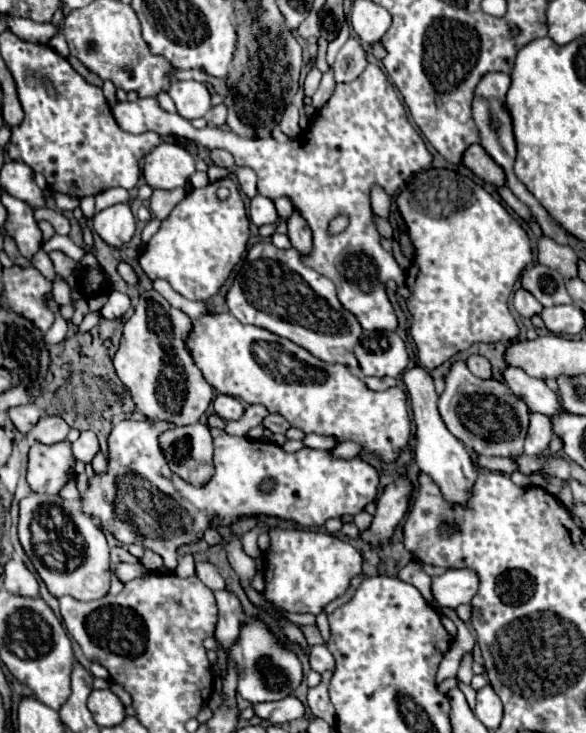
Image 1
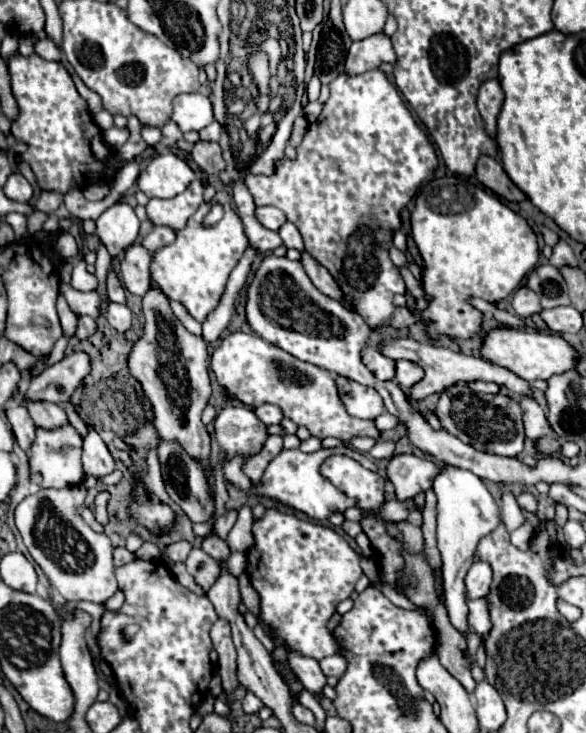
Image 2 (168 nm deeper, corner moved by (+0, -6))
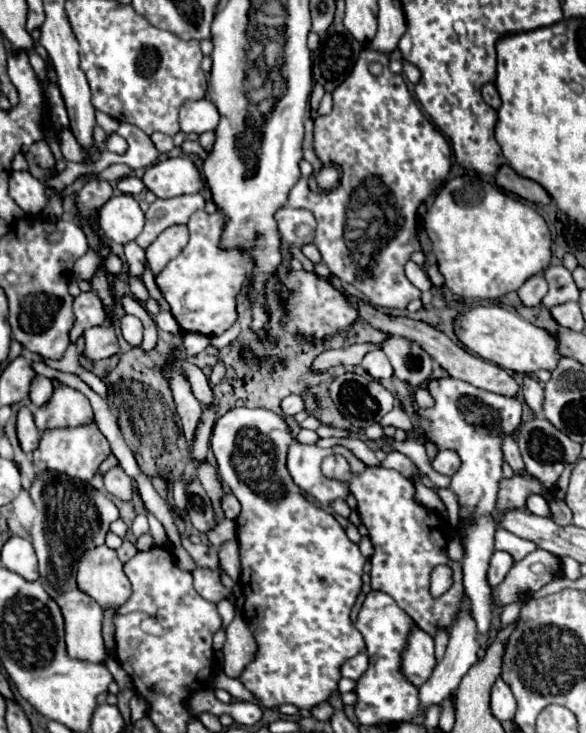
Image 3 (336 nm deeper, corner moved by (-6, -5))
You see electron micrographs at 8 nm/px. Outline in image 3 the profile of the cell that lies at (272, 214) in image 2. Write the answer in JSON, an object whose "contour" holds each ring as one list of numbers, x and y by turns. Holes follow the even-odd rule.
{"contour":[[282,207,276,213,276,221,282,233,282,239,286,243,292,243,294,247,304,247,312,243,314,231,316,231,316,219,308,209]]}

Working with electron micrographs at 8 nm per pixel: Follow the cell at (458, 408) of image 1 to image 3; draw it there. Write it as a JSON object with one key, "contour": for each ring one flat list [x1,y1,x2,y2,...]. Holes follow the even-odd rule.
{"contour":[[452,377,430,379,428,393,434,399,434,407,418,409,420,417,426,421,426,431,440,449,454,449,462,459,462,467,452,477,450,487,458,497,460,515,468,515,468,519,472,519,472,527,468,527,468,535,464,537,464,597,468,599,468,611,476,621,478,637,482,637,490,629,494,607,492,587,486,573,490,557,494,553,496,523,492,515,496,511,494,505,504,461,500,441,502,437,512,435,522,423,522,405,514,397,496,395]]}

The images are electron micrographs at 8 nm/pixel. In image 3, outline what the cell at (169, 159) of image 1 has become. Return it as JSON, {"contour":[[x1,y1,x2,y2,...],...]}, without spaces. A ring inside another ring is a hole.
{"contour":[[188,157,166,159,150,165,142,181,158,199,198,193,204,187,196,165]]}

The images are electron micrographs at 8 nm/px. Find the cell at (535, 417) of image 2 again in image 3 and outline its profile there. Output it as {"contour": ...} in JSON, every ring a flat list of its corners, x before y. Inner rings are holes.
{"contour":[[526,375,524,377,524,397,526,397,526,403,530,405,530,409,534,413,540,413,542,411,542,403,544,403,544,389,542,389,542,383,532,377,532,375]]}

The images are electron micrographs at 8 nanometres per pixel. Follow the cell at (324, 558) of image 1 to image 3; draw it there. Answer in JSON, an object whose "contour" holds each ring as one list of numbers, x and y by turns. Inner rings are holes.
{"contour":[[238,407,222,415,212,431,210,447,218,461,218,475,238,497,242,511,236,517,236,539,240,543,240,589,244,595,244,621,256,639,256,655,238,677,264,707,284,703,312,709,338,691,340,667,350,657,364,651,364,639,350,621,350,611,362,591,366,557,358,545,346,537,334,515,308,501,286,471,286,453,292,433,282,415,268,409]]}

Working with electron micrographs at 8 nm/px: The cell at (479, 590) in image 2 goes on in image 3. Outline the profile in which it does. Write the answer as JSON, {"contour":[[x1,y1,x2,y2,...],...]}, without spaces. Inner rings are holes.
{"contour":[[496,551,490,559,490,569,488,569,488,581,492,587,500,585,506,577,506,573,510,571,510,567,514,565,514,559,510,553,506,551]]}

